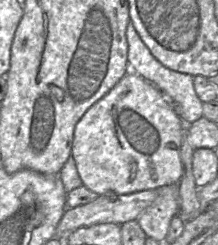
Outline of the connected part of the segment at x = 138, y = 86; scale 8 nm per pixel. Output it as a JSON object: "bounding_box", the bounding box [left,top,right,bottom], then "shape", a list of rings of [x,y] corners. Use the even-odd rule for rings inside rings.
{"bounding_box":[71,69,186,195],"shape":[[[129,69],[128,73],[77,122],[71,155],[83,185],[101,195],[127,195],[178,184],[182,176],[180,150],[186,125],[173,104],[152,83]]]}

